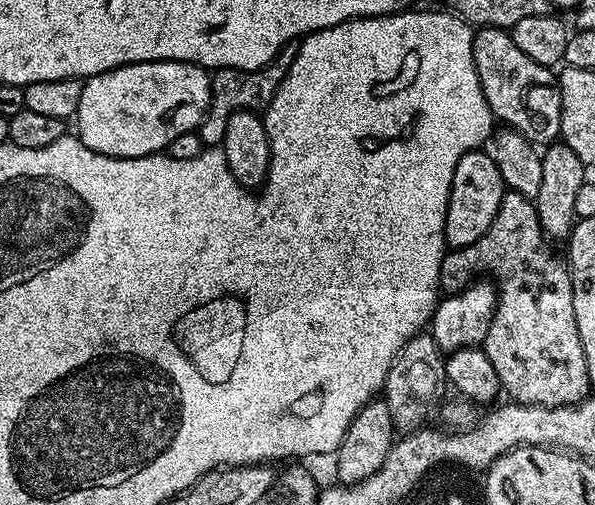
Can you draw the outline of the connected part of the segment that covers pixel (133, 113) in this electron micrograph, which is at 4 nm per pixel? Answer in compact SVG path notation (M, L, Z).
M135 61L133 65L119 65L108 73L87 78L82 87L82 99L78 99L78 111L74 118L75 132L80 142L90 151L111 157L150 157L167 150L178 135L199 130L208 104L212 98L209 70L193 65L191 61Z

